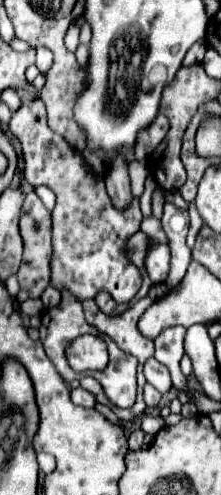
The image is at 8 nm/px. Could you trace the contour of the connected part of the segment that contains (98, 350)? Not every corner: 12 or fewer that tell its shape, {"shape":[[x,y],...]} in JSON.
{"shape":[[79,336],[67,346],[75,372],[103,370],[107,346],[97,336]]}

